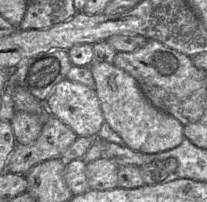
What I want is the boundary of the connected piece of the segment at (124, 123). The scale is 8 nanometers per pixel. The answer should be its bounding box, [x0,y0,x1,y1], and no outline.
[89,62,185,154]

